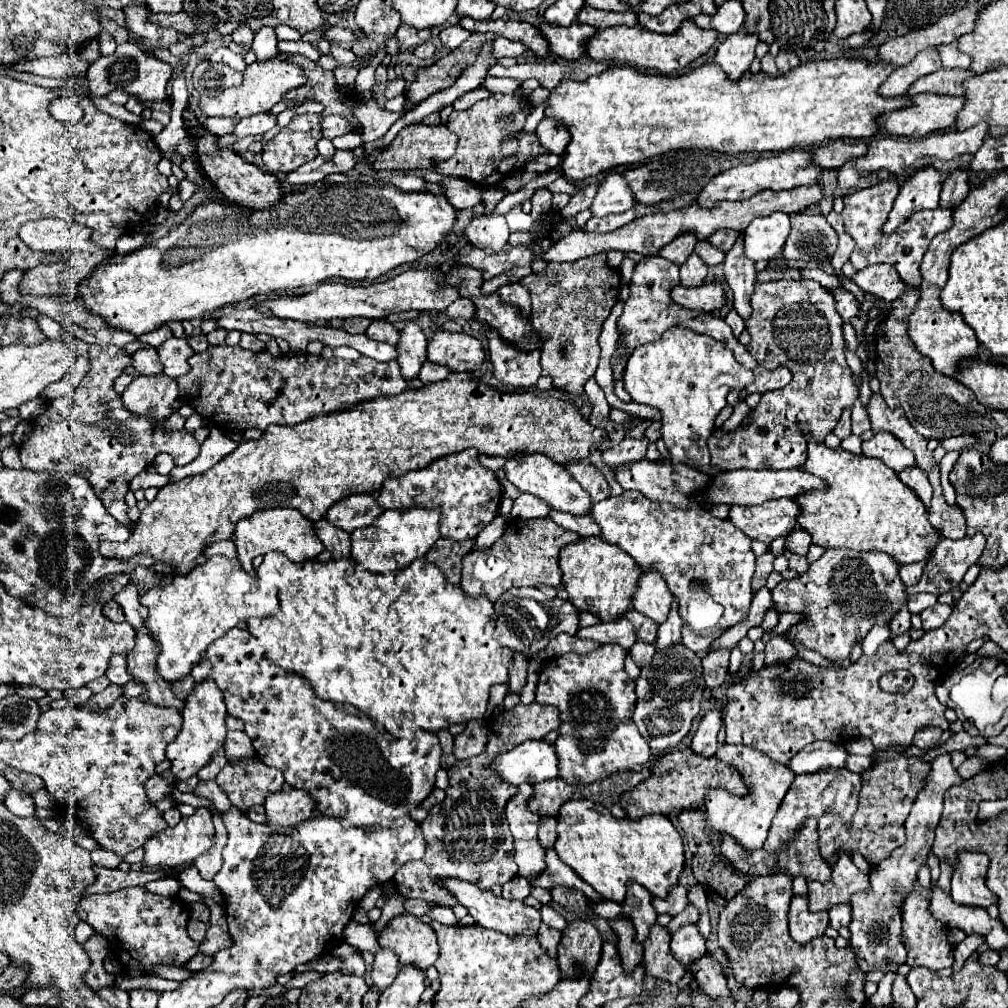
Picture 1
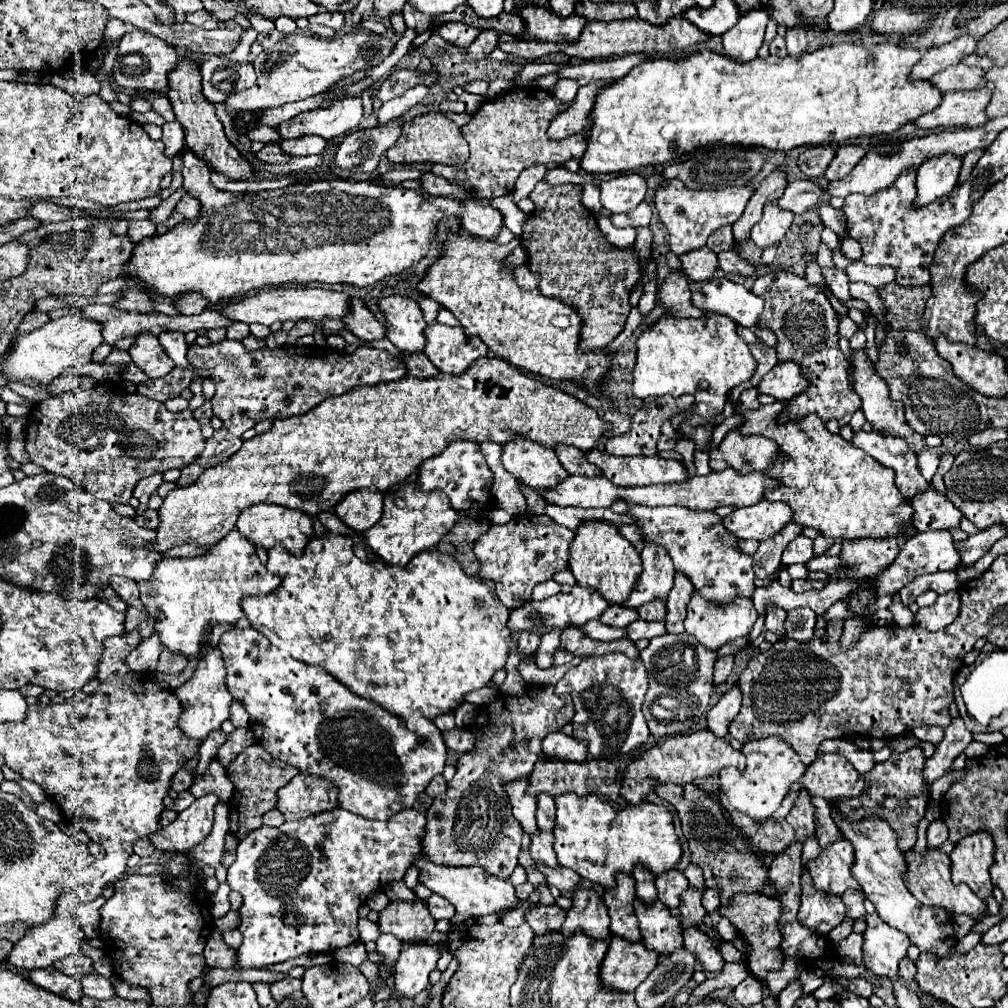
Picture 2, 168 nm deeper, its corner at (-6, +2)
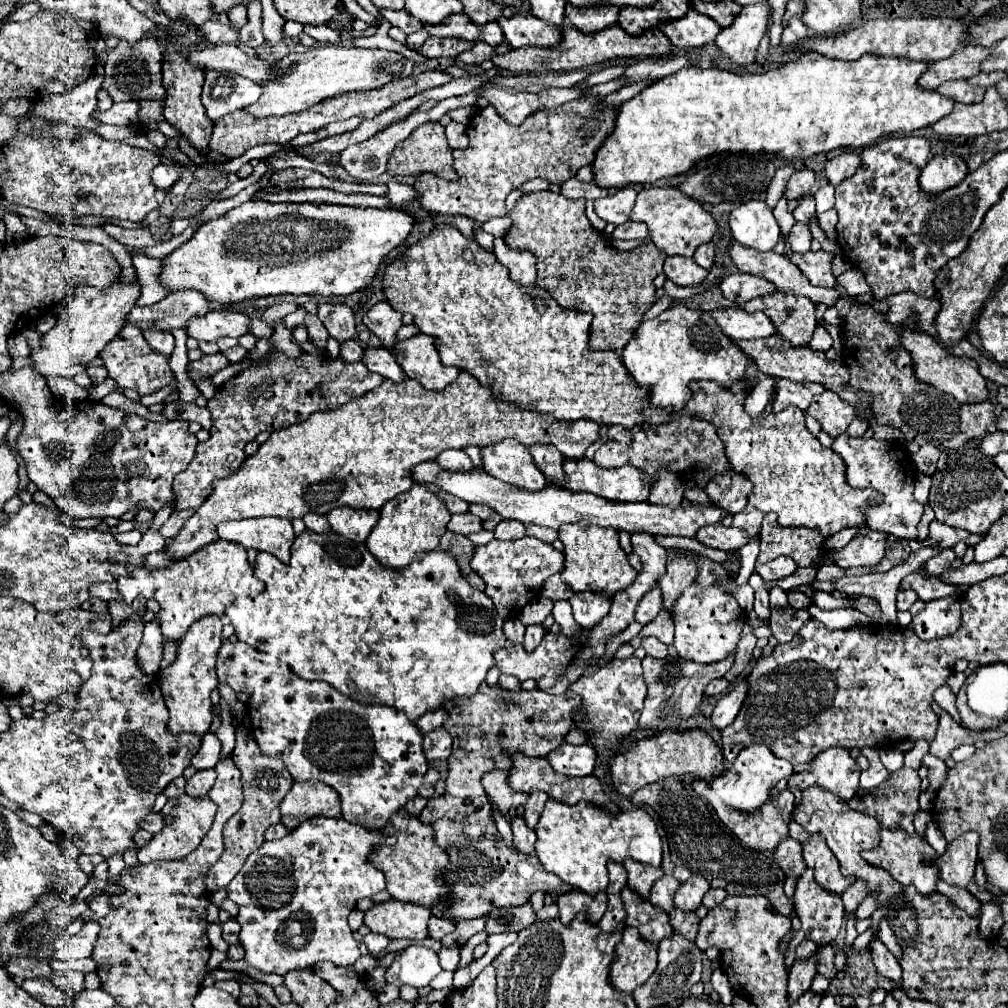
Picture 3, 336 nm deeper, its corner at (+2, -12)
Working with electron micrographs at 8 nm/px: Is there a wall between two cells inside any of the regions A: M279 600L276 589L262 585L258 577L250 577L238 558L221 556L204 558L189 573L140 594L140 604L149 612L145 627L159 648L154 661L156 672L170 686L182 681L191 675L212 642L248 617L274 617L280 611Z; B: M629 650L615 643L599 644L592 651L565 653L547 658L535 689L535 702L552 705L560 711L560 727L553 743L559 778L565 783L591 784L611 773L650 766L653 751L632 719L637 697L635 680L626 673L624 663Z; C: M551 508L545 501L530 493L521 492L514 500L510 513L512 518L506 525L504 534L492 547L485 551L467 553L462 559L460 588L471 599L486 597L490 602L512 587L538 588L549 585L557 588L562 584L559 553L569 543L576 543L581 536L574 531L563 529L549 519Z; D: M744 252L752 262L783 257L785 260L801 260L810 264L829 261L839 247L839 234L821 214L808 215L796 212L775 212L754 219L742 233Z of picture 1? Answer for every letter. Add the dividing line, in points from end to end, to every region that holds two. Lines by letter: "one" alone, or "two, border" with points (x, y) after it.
A: one
B: one
C: two, border (547, 516), (529, 517), (512, 518)
D: two, border (789, 214), (790, 229), (780, 251), (780, 256)

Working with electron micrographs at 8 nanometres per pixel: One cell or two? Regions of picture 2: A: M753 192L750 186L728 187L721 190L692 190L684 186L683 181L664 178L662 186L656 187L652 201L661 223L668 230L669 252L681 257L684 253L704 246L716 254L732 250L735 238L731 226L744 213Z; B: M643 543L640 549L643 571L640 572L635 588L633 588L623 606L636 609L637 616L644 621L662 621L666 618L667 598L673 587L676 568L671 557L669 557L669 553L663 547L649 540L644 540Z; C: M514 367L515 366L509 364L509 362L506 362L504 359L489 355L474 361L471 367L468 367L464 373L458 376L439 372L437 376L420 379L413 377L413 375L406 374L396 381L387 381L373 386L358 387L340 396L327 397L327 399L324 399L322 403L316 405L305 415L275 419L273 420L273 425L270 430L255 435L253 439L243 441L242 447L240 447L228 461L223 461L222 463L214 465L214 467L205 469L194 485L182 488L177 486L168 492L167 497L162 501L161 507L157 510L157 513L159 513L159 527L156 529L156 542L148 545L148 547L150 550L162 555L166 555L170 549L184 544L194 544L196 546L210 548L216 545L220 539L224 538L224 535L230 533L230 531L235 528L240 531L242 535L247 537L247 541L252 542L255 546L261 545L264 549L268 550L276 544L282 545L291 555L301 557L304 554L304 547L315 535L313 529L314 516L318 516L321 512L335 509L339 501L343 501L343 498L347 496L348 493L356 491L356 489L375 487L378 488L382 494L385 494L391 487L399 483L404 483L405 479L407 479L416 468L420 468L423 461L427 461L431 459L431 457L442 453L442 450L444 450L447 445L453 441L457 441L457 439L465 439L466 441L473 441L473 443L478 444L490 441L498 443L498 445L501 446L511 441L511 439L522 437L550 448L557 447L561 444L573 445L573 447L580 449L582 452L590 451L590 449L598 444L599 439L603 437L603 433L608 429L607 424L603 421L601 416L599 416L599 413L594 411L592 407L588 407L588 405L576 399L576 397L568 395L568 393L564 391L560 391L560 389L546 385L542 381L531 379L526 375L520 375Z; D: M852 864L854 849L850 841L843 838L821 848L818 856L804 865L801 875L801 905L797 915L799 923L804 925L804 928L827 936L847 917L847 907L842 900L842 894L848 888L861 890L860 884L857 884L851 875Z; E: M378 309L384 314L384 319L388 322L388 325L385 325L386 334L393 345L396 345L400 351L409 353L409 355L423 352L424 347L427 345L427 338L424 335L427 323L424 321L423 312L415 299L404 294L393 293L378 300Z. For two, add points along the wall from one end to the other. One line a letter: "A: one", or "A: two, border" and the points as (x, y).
A: two, border (731, 225), (725, 224), (720, 226), (706, 240), (706, 245)
B: two, border (666, 600), (653, 599), (645, 604), (641, 604), (636, 609)
C: two, border (312, 518), (297, 508), (268, 502), (255, 502), (239, 513), (234, 525), (235, 527)
D: two, border (804, 869), (809, 873), (816, 889), (841, 896)
E: one

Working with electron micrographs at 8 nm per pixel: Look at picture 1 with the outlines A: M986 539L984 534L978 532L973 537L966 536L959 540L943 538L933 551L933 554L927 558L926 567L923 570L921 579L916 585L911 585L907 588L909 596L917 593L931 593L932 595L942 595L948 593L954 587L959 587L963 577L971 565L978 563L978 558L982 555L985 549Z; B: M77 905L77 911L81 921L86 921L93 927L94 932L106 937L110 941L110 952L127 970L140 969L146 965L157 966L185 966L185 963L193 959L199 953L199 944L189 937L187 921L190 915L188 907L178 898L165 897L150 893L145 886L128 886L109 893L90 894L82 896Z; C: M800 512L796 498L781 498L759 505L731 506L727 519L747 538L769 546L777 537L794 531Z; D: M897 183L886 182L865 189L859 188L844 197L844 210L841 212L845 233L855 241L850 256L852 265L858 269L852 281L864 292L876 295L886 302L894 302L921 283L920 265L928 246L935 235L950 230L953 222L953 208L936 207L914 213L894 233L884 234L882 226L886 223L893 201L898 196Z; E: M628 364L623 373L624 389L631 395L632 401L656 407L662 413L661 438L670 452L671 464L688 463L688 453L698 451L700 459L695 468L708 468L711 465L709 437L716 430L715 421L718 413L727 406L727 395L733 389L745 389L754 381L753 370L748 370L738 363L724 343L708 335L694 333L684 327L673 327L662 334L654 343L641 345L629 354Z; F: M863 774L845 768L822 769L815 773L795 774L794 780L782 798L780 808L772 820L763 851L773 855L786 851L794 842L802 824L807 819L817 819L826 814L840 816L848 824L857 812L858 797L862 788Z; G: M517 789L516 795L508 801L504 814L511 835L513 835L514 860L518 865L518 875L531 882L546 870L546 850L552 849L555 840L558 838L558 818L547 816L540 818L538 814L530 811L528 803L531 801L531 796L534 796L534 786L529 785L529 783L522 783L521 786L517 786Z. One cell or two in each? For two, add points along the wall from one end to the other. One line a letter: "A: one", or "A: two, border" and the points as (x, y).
A: one
B: one
C: one
D: two, border (858, 270), (871, 264), (886, 263), (893, 268), (900, 279), (911, 286)
E: one
F: one
G: two, border (541, 818), (538, 821), (537, 839), (545, 850)

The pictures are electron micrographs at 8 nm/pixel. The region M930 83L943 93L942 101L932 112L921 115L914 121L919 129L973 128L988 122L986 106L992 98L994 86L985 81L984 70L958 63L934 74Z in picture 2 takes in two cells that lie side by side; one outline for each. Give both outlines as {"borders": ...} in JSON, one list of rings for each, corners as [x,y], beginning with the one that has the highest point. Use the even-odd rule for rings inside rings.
{"borders":[[[[963,63],[952,65],[934,74],[930,78],[930,83],[942,93],[947,91],[982,89],[982,87],[987,85],[984,70]]],[[[993,84],[976,90],[947,91],[932,112],[914,121],[919,129],[973,128],[988,122],[986,106],[993,95]]]]}

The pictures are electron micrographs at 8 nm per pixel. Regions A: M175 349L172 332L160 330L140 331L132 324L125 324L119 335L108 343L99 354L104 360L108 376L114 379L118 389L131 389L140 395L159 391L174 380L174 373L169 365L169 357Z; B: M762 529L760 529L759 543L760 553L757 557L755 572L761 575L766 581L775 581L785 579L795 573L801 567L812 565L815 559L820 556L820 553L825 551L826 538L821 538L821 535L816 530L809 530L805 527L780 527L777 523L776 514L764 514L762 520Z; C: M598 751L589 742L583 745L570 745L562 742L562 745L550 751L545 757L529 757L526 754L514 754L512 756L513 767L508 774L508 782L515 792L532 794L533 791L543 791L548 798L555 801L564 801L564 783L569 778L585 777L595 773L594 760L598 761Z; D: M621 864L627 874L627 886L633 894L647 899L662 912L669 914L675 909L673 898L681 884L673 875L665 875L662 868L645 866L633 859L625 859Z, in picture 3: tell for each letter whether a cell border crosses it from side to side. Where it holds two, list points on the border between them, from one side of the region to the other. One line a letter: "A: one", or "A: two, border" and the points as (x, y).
A: two, border (143, 332), (143, 337), (149, 345), (157, 353), (163, 354), (168, 358)
B: two, border (757, 564), (781, 555), (787, 555), (798, 566)
C: two, border (545, 757), (554, 770), (569, 777)
D: two, border (664, 873), (651, 885), (647, 899)

